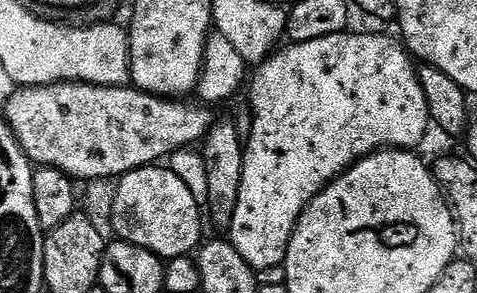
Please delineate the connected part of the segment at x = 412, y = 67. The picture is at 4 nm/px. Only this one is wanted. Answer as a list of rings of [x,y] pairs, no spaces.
[[[347,30],[287,43],[287,48],[279,47],[255,67],[259,68],[248,80],[254,125],[250,128],[250,137],[244,140],[239,194],[228,219],[229,242],[251,268],[275,269],[285,261],[294,225],[310,197],[345,172],[357,156],[385,146],[414,150],[425,138],[426,127],[429,129],[432,121],[418,81],[418,68],[411,53],[395,40],[390,36]]]

